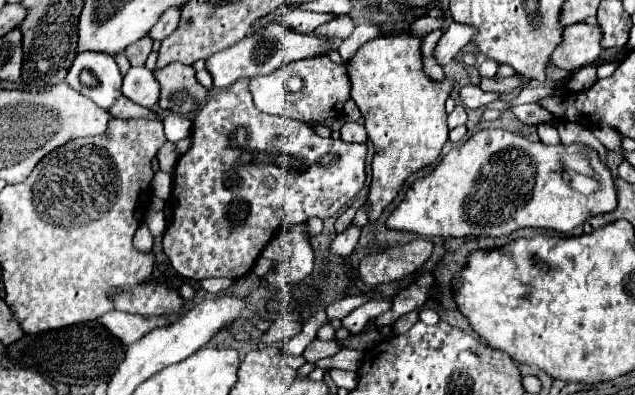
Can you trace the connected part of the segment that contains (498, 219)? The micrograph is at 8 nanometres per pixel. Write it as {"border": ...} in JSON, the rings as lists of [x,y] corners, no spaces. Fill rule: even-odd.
{"border":[[[489,128],[489,130],[479,130],[479,132],[473,134],[465,144],[453,148],[453,150],[439,162],[439,166],[437,166],[429,176],[417,180],[417,182],[409,188],[409,192],[407,192],[405,198],[403,198],[403,202],[401,202],[401,204],[397,206],[397,210],[389,216],[387,226],[389,226],[389,228],[407,230],[407,232],[413,232],[413,234],[419,234],[419,236],[425,236],[425,238],[429,238],[429,236],[451,236],[451,238],[465,238],[465,236],[505,236],[505,234],[511,234],[511,232],[515,232],[515,230],[521,230],[521,228],[547,228],[547,230],[555,230],[555,232],[571,232],[575,226],[581,226],[581,224],[583,224],[587,218],[591,218],[591,216],[605,214],[605,212],[613,212],[615,206],[617,206],[617,190],[615,190],[613,174],[609,172],[609,168],[605,166],[605,162],[603,162],[601,158],[597,158],[597,156],[589,156],[589,158],[591,158],[593,170],[595,170],[597,174],[603,174],[603,188],[601,188],[601,192],[595,192],[593,196],[585,198],[585,196],[581,196],[579,192],[569,190],[569,184],[567,184],[567,180],[563,178],[563,170],[561,170],[561,166],[559,166],[561,158],[565,158],[569,152],[575,152],[575,154],[579,156],[577,148],[567,148],[567,146],[561,146],[561,144],[559,144],[559,146],[545,146],[545,144],[541,144],[541,142],[531,142],[531,140],[527,140],[527,138],[519,136],[519,134],[507,132],[507,130],[491,130],[491,128]]]}

